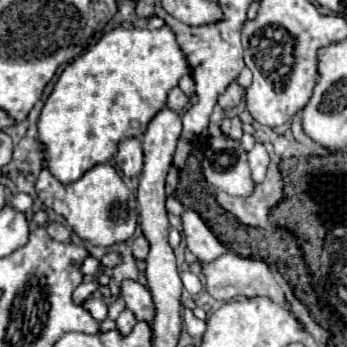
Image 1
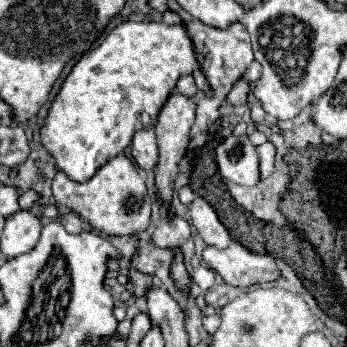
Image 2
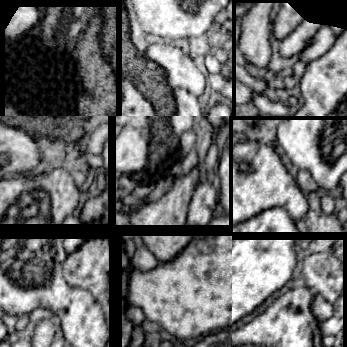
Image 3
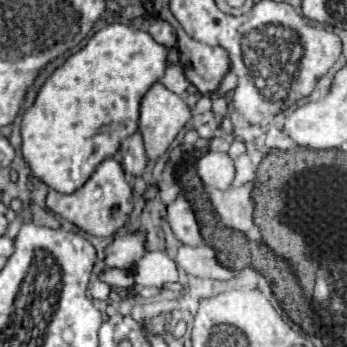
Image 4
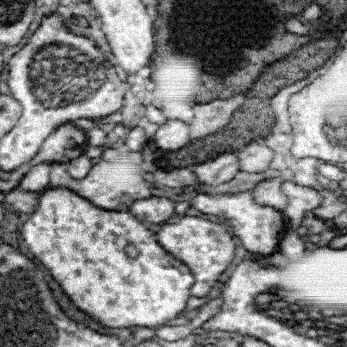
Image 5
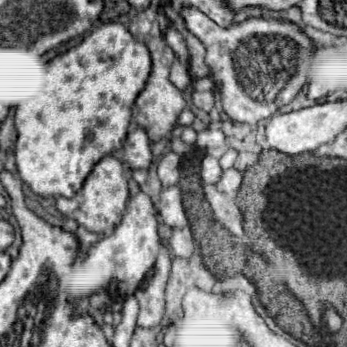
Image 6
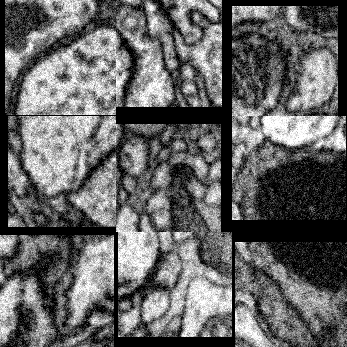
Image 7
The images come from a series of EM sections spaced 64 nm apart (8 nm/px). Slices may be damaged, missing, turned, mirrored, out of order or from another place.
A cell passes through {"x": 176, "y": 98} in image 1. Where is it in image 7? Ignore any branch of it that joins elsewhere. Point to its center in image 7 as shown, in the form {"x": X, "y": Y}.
{"x": 161, "y": 24}

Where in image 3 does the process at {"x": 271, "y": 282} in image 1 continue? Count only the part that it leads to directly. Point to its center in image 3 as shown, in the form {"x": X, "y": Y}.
{"x": 182, "y": 72}

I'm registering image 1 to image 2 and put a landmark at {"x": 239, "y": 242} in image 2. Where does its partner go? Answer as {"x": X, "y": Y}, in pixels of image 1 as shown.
{"x": 223, "y": 250}

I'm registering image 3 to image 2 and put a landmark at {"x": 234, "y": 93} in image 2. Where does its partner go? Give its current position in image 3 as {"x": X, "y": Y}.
{"x": 91, "y": 211}

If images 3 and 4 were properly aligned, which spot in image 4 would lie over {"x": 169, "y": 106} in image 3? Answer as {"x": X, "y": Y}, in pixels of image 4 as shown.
{"x": 209, "y": 226}

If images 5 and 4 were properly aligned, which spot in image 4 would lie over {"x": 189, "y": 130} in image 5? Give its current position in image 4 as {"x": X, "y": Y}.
{"x": 217, "y": 188}

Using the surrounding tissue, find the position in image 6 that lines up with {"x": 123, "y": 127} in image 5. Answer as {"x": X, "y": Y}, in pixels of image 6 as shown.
{"x": 220, "y": 124}

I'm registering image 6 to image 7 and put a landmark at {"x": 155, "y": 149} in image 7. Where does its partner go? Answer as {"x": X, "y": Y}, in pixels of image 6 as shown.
{"x": 164, "y": 140}

